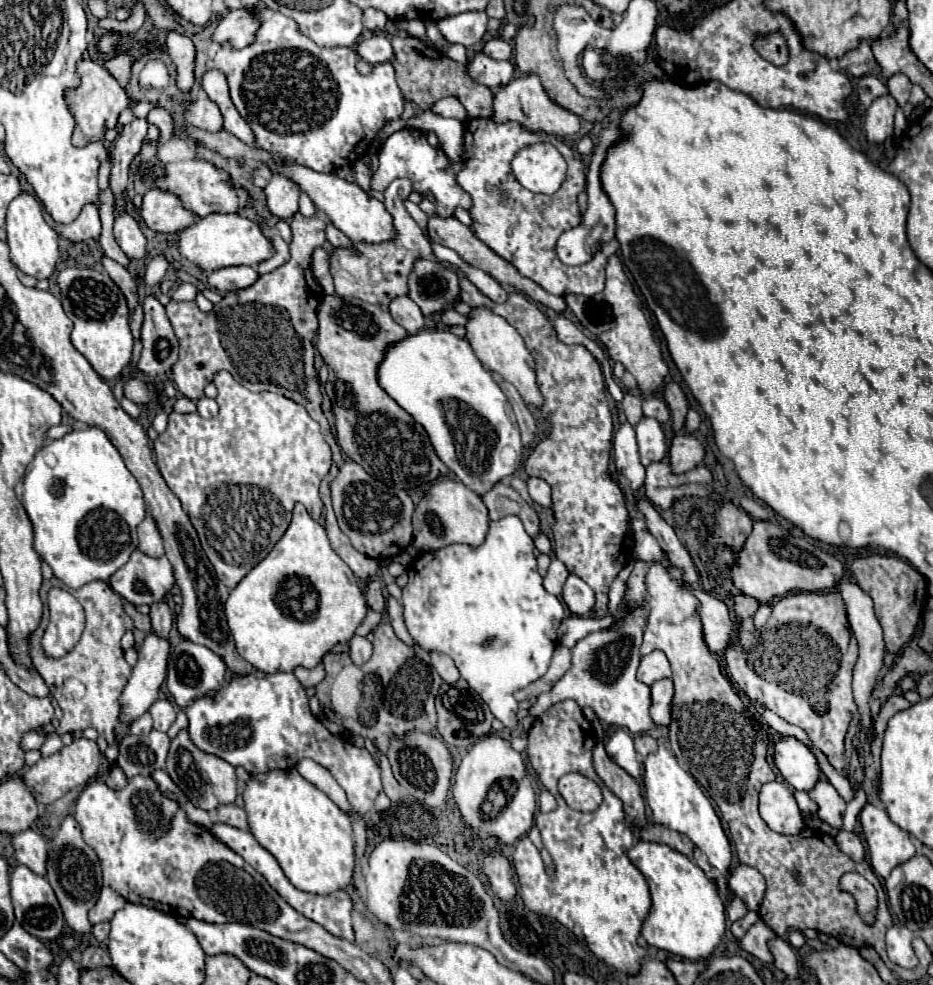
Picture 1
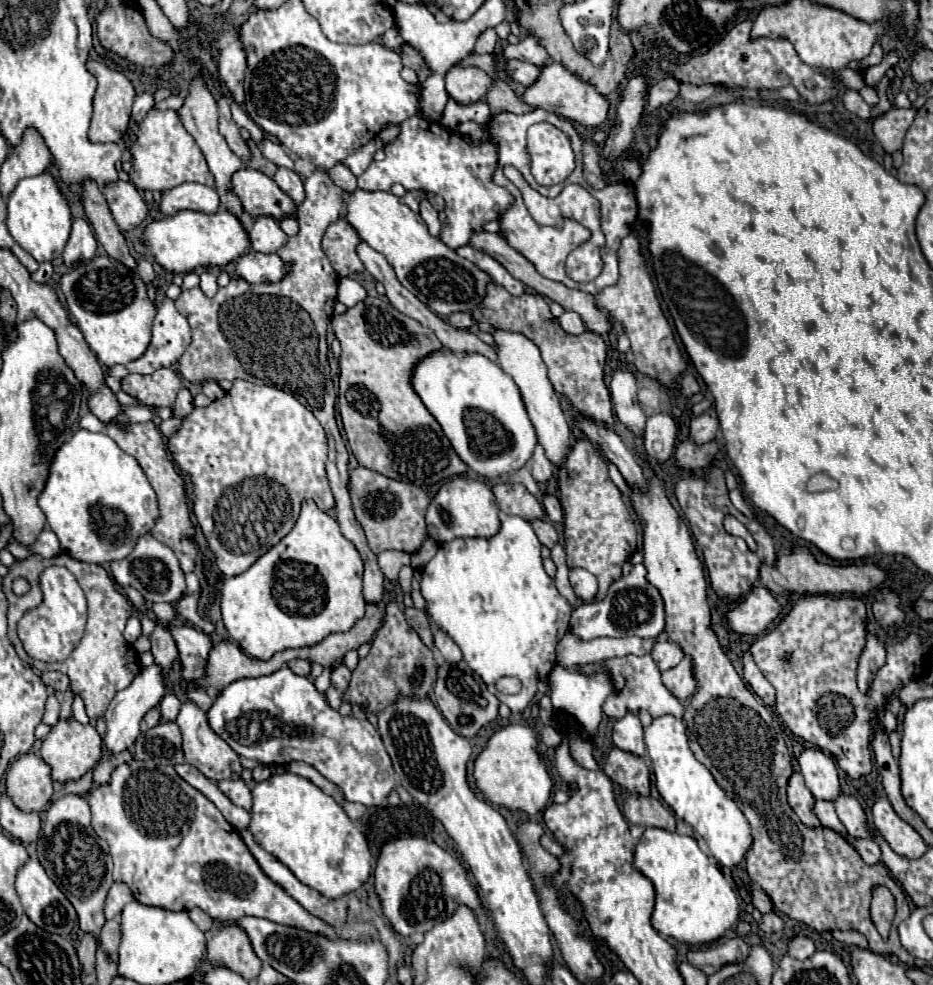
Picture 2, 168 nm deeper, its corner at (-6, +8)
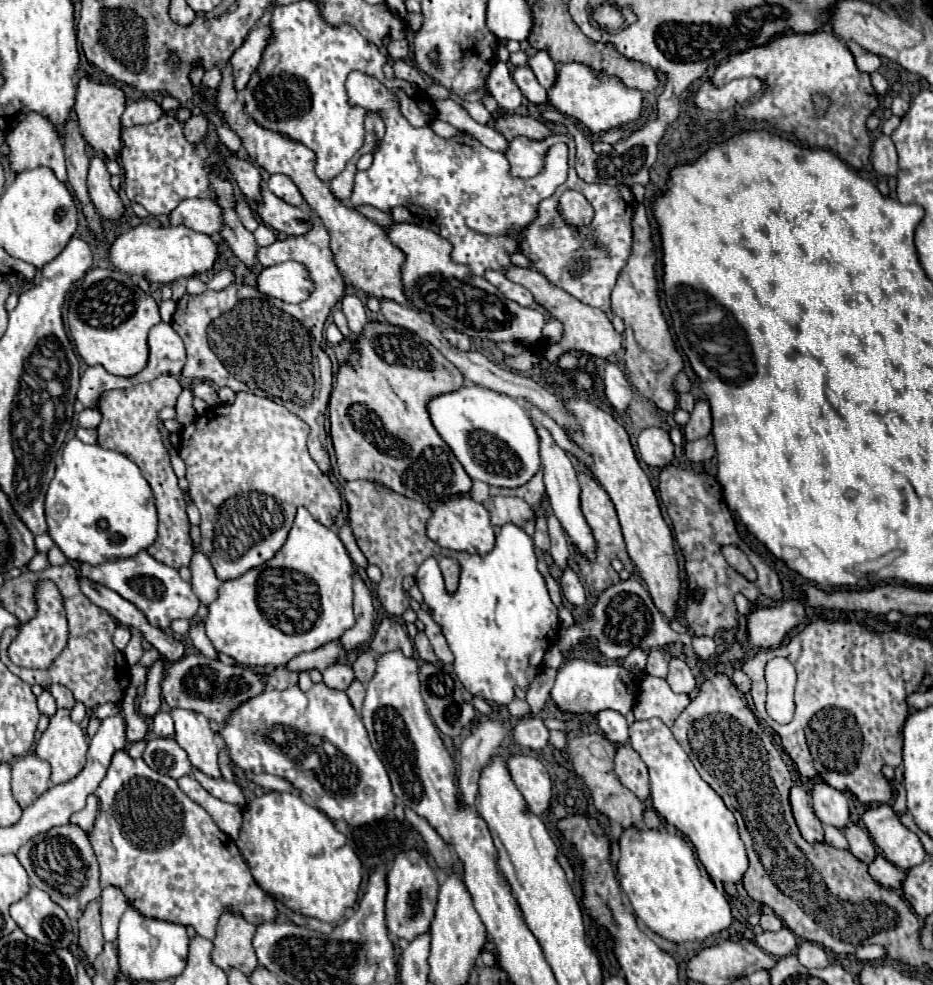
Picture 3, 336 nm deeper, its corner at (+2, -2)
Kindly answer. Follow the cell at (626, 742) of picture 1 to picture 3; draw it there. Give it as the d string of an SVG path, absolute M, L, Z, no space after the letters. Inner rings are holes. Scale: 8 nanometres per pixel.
M599 712L597 716L597 722L599 722L599 728L603 730L605 738L609 742L613 742L615 746L623 746L623 744L629 744L629 734L627 734L627 722L625 718L619 714L619 712Z

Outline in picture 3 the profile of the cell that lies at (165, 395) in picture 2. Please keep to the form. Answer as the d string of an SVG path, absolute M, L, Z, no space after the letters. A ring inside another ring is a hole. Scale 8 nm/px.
M161 374L159 378L147 382L147 384L137 384L131 390L107 390L99 396L99 410L103 414L101 424L97 426L99 432L99 446L109 448L115 452L121 452L127 456L131 462L135 462L149 482L153 496L155 496L155 506L159 514L159 536L157 540L147 548L147 552L179 570L181 566L189 566L191 556L193 556L193 546L189 538L189 520L185 514L185 500L183 500L183 490L177 484L177 476L171 468L171 460L167 454L167 448L161 440L161 434L157 430L157 412L165 406L173 406L181 394L181 384L175 376L171 374Z

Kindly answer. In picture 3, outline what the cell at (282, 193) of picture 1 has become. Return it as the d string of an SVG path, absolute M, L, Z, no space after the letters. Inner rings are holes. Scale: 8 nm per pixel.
M273 174L269 180L267 180L267 188L281 200L285 200L287 204L293 204L293 206L301 206L303 204L303 196L301 192L297 190L297 186L291 182L291 178L287 178L285 174Z

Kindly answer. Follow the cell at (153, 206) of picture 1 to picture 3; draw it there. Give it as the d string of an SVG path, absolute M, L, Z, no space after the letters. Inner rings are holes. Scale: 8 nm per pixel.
M187 198L169 214L169 224L185 224L195 232L215 236L221 228L221 210L209 198Z

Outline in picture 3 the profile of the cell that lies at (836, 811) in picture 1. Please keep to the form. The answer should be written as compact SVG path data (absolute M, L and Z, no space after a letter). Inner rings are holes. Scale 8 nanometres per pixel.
M851 822L843 828L843 834L849 842L849 852L853 856L857 856L863 862L871 862L875 858L875 846L873 846L873 840L867 830L863 830L859 824Z

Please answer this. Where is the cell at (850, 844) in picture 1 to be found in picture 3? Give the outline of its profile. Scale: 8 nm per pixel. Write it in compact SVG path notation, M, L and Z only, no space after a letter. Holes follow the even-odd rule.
M877 854L875 860L869 862L869 876L887 888L899 888L899 882L905 874L899 868L895 868L889 860L885 860L881 854Z

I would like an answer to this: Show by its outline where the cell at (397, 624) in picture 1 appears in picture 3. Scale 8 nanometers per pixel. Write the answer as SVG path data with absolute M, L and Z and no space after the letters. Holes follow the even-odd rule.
M417 632L417 636L413 638L413 642L415 642L417 654L419 654L419 658L421 658L421 660L425 660L425 662L431 662L431 664L435 664L435 662L437 662L437 656L433 654L433 650L431 650L431 644L429 644L429 640L427 640L427 636L425 636L423 632Z

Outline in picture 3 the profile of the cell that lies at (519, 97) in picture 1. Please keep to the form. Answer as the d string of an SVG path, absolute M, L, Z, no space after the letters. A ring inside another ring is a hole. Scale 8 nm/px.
M571 62L557 70L553 86L547 90L547 104L569 118L581 122L589 132L607 132L639 118L641 114L641 92L627 88L619 78L609 78L603 72L595 74L591 68Z

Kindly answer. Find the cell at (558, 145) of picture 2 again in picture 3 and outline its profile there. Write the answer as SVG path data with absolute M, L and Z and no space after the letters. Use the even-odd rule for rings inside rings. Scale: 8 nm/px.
M353 72L347 78L347 94L349 102L357 106L369 108L369 104L383 104L381 112L387 126L383 146L373 152L371 168L355 174L351 204L371 204L383 212L391 212L395 206L405 206L411 214L425 216L439 226L439 234L449 238L453 246L453 262L469 266L477 276L483 276L489 268L505 270L509 266L507 254L519 250L517 244L499 250L501 256L497 256L497 260L473 260L469 258L469 248L459 246L459 228L469 226L479 234L515 238L517 232L535 218L537 204L543 198L549 198L557 186L567 180L567 144L559 142L547 150L545 166L537 176L527 180L511 178L505 156L489 152L489 148L479 144L475 138L457 134L455 138L445 140L431 128L413 128L403 116L399 116L395 96L375 78Z

